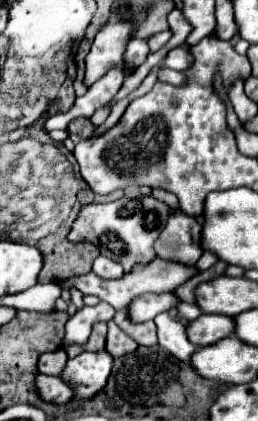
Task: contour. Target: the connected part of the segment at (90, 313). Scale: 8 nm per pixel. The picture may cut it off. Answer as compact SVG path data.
M100 302L96 306L84 306L80 310L76 310L76 314L72 318L68 318L68 322L64 324L64 338L62 338L62 346L70 346L70 344L84 344L90 336L92 324L98 320L112 320L116 310L112 310L112 306L108 306L106 302Z

